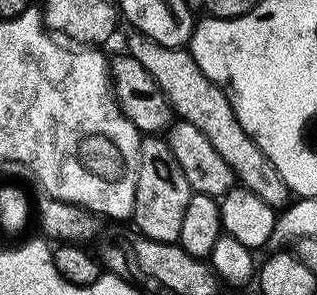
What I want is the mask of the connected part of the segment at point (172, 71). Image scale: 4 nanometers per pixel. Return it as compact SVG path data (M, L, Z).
M137 32L131 35L124 46L125 53L131 54L152 75L152 80L160 84L160 92L168 96L170 107L174 109L177 117L188 124L196 124L196 128L200 128L200 132L208 136L208 144L212 144L212 148L220 152L224 164L232 168L235 176L274 174L272 160L268 160L268 156L260 152L252 136L248 136L248 132L240 128L240 120L236 120L236 112L232 112L232 104L228 104L225 92L212 80L208 80L204 72L200 72L200 64L196 64L189 49L168 48L164 44L156 44L156 40Z

